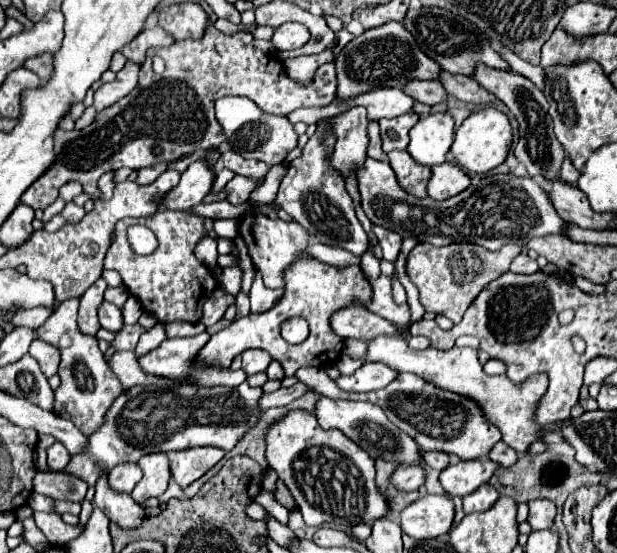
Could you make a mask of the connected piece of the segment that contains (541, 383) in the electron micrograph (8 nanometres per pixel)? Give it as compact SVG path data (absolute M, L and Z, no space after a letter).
M377 336L369 342L365 356L361 358L349 358L347 354L341 354L337 360L341 374L353 374L357 368L361 368L367 362L383 362L389 368L397 372L413 372L427 380L429 384L435 384L447 392L459 392L461 396L467 396L479 404L483 416L499 428L503 434L503 442L511 446L517 452L527 452L533 442L537 442L547 432L559 432L559 424L537 424L535 422L535 408L543 394L547 392L547 374L535 374L529 376L523 384L511 384L507 376L489 376L483 372L483 364L479 362L479 348L451 348L447 352L427 348L427 350L413 350L409 348L407 340L395 338L395 336Z

